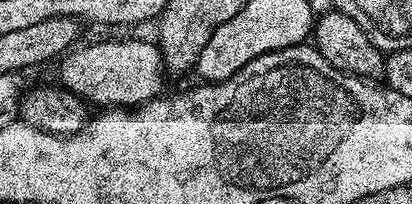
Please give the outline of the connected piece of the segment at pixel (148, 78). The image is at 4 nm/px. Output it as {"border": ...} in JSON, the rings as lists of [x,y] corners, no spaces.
{"border":[[[112,39],[109,43],[92,43],[89,47],[79,47],[69,50],[59,60],[58,83],[65,90],[83,99],[85,104],[97,103],[97,108],[100,109],[131,109],[149,103],[152,99],[161,98],[163,91],[160,90],[164,87],[166,68],[160,56],[160,48],[155,42],[143,43],[140,39]]]}

